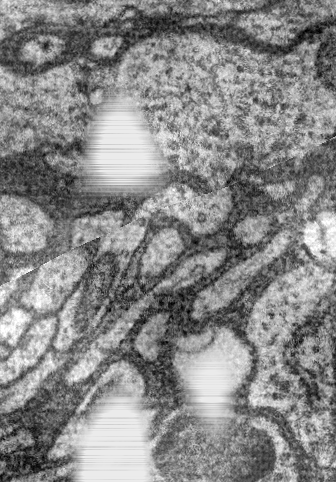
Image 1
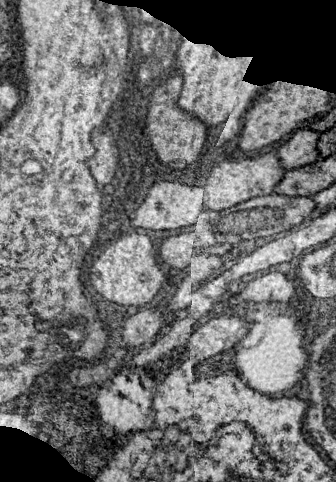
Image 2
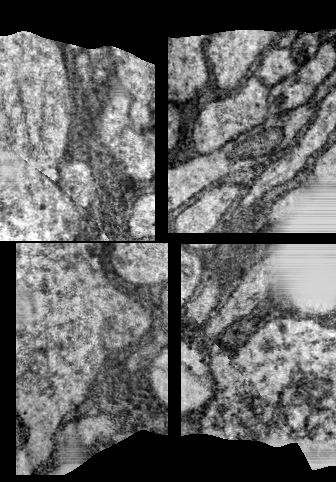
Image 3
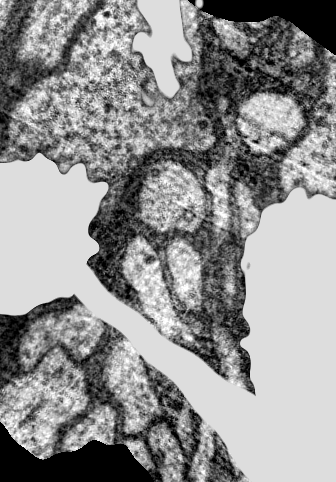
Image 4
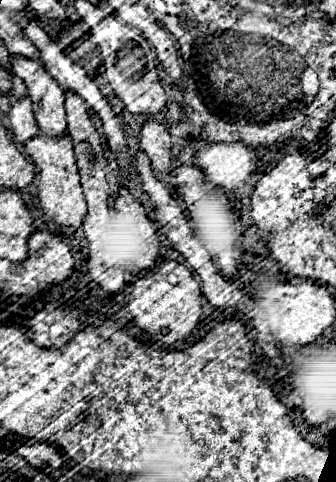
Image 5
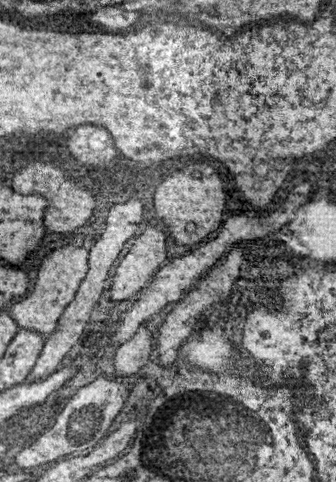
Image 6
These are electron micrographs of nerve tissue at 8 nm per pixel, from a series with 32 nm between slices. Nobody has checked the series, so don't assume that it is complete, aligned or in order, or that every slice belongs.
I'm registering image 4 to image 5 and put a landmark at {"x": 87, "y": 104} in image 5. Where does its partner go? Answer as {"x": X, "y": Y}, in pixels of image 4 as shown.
{"x": 198, "y": 436}

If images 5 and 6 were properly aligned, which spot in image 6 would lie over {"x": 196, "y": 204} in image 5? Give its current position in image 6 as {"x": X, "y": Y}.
{"x": 191, "y": 304}

